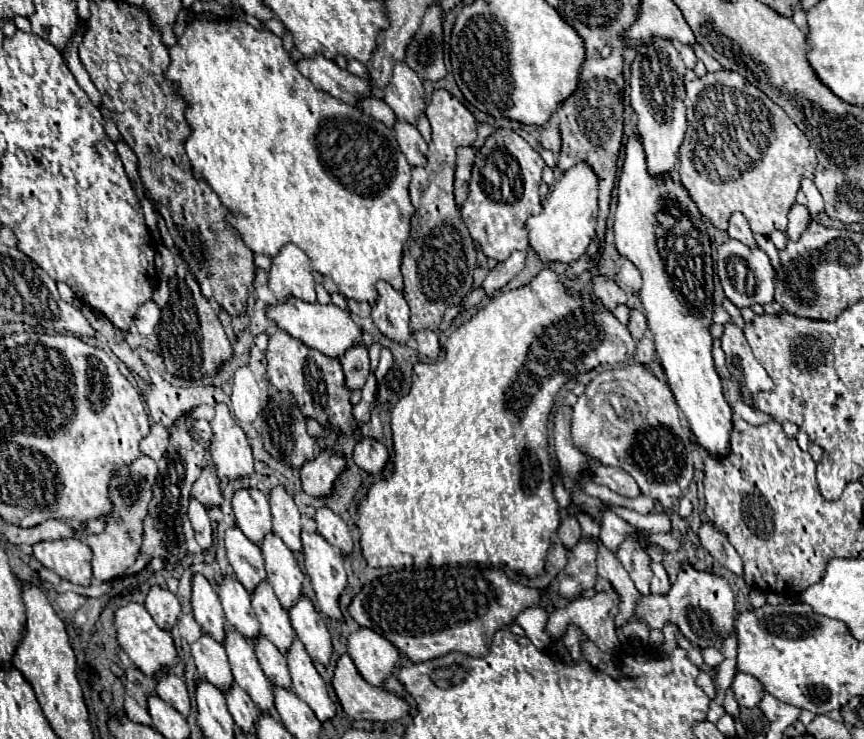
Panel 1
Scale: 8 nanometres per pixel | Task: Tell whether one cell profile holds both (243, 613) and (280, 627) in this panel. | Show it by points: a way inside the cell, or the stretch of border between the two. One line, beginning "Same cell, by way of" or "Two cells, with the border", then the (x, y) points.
Two cells, with the border (250, 593), (251, 606), (253, 607), (253, 612), (255, 612), (257, 620), (259, 621), (260, 633)

